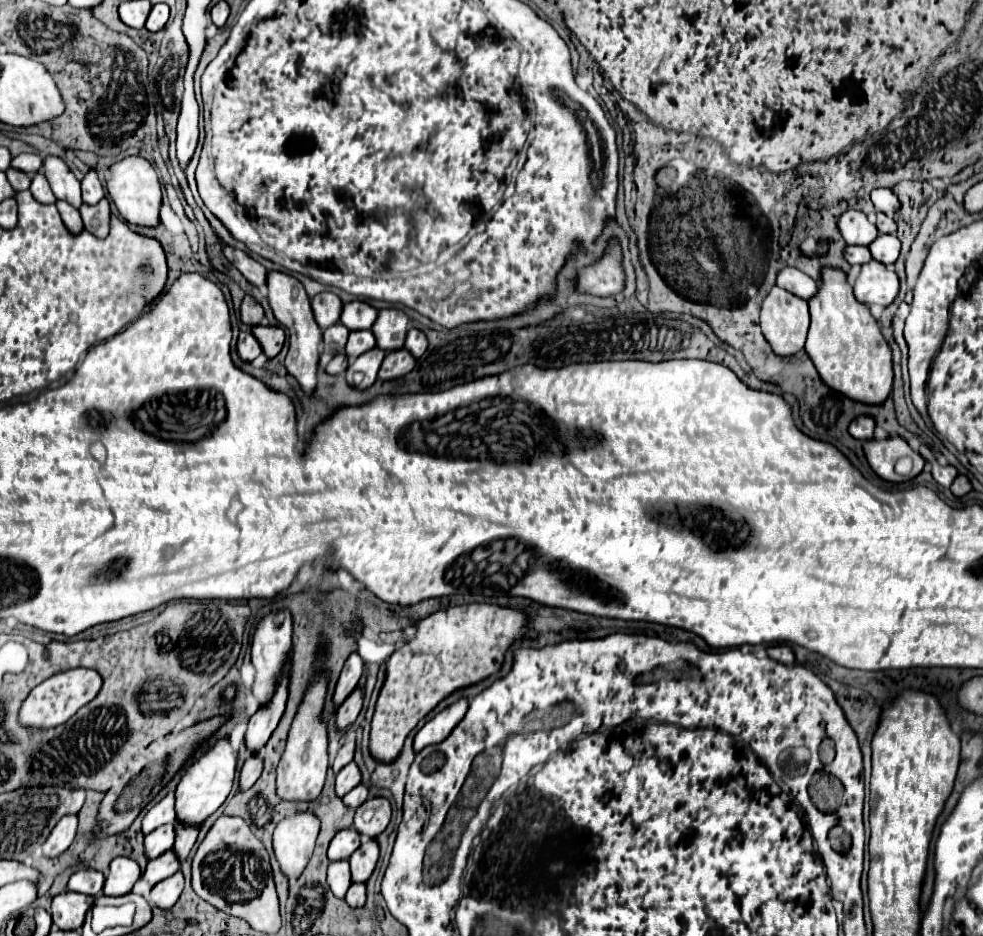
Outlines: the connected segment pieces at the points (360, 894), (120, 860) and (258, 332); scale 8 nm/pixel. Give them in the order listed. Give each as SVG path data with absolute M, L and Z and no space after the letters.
M353 883L345 895L345 901L351 907L363 907L365 905L365 883Z
M117 857L111 861L111 871L107 875L103 893L105 895L125 895L133 889L139 877L141 877L141 869L137 861L129 857Z
M257 325L257 327L251 329L251 333L253 333L253 337L261 343L263 353L265 353L269 359L273 359L273 357L283 349L285 333L283 333L281 327L271 327L271 325L269 325L269 327L261 327L261 325Z

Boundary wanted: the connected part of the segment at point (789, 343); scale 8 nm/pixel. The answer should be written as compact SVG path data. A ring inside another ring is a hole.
M773 287L761 307L761 329L777 355L793 355L805 347L809 305L805 299Z

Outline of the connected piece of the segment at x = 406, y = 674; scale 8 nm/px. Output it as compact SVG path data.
M471 603L452 606L445 611L437 611L427 619L417 623L417 637L409 641L403 649L397 649L387 661L387 679L379 693L373 723L371 723L371 751L379 761L393 761L403 747L409 731L423 719L441 699L451 695L453 691L467 687L471 683L483 681L487 675L497 673L503 661L503 651L525 633L527 617L521 611L499 607L491 603Z

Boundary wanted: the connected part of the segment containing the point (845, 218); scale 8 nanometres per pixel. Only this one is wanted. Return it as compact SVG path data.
M847 209L839 217L837 229L847 245L869 245L879 235L877 227L873 223L869 223L867 215L863 211L855 211L855 209Z

